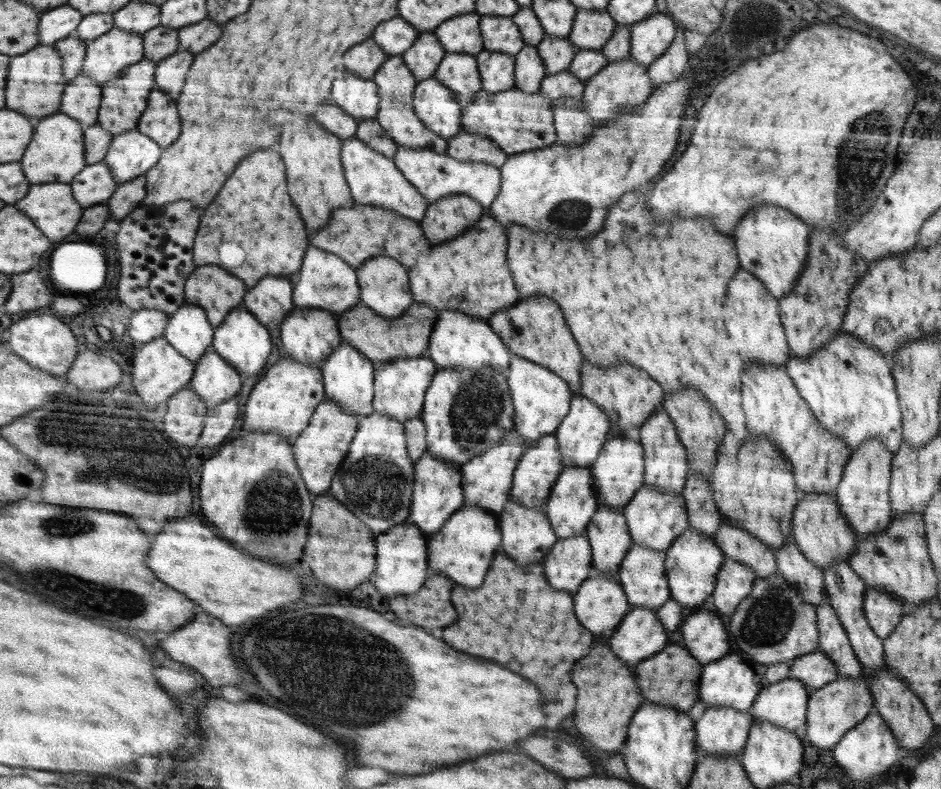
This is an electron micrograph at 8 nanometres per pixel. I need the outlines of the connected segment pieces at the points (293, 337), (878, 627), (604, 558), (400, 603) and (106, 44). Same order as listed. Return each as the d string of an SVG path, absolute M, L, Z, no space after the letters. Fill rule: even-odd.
M296 307L295 311L290 312L286 320L282 322L280 338L287 358L300 361L302 364L316 365L318 368L323 365L328 356L340 348L340 342L343 339L338 334L336 320L330 316L330 311L300 307Z
M867 588L862 602L862 612L870 628L882 639L902 620L902 604L889 592L880 588Z
M599 506L587 526L598 575L616 575L631 551L633 542L624 508Z
M434 574L419 591L411 595L396 595L390 600L390 610L396 614L396 621L422 627L429 632L433 628L444 628L456 622L456 610L450 604L450 590L454 582L444 574Z
M112 27L106 34L89 40L81 73L92 78L98 86L120 78L134 64L140 63L144 58L142 35L137 32L128 32L121 28Z

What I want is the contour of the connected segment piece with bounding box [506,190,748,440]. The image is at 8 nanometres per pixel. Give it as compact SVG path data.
M637 190L627 192L616 206L608 208L608 220L594 238L568 242L544 232L538 236L536 230L516 223L506 229L510 238L507 264L522 298L542 295L556 300L586 361L603 369L620 363L633 364L645 370L665 393L681 391L680 386L696 389L720 413L738 440L746 436L740 382L744 360L732 350L724 330L722 308L726 284L738 270L732 238L718 232L704 218L656 222L648 206L638 200Z

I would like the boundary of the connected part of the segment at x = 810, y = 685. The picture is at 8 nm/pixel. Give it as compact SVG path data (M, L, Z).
M822 651L796 657L790 667L789 678L801 680L809 691L826 686L837 680L836 665Z

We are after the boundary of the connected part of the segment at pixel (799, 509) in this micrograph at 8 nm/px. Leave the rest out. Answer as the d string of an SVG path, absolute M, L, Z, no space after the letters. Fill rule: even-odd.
M810 493L803 496L794 507L791 531L800 552L812 561L822 574L836 562L849 563L850 556L856 552L856 532L841 513L834 494Z

